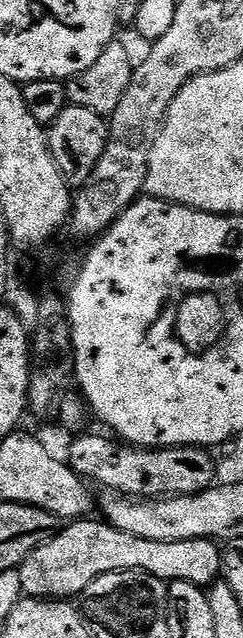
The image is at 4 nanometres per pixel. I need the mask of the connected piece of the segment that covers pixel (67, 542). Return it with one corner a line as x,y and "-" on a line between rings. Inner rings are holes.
75,520
64,525
41,548
37,548
19,567
21,588
28,598
44,600
71,600
82,595
93,580
106,574
121,574
139,570
142,574
152,574
162,582
188,582
194,586
210,587
220,577
223,556
220,547
212,539
145,540
129,532
121,532
107,525
106,521

